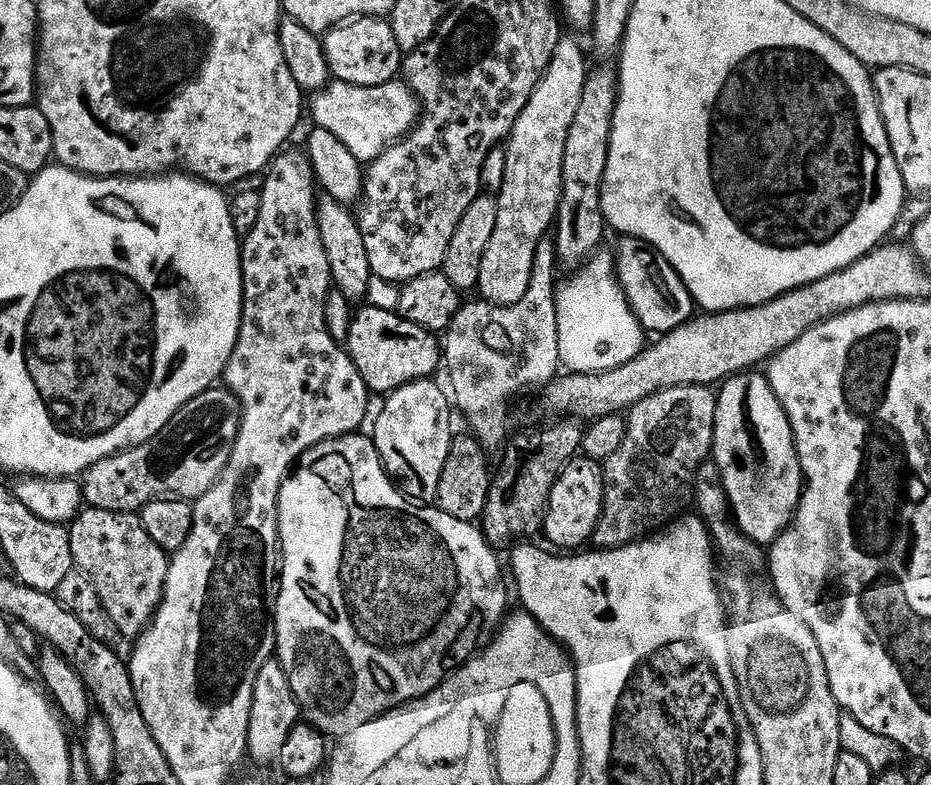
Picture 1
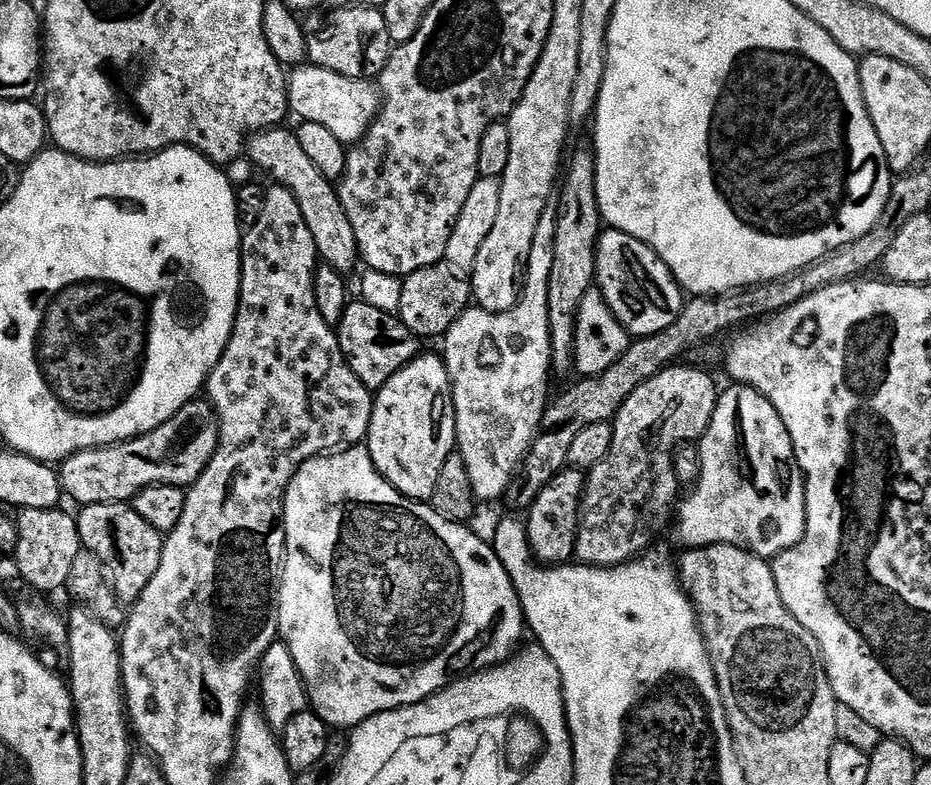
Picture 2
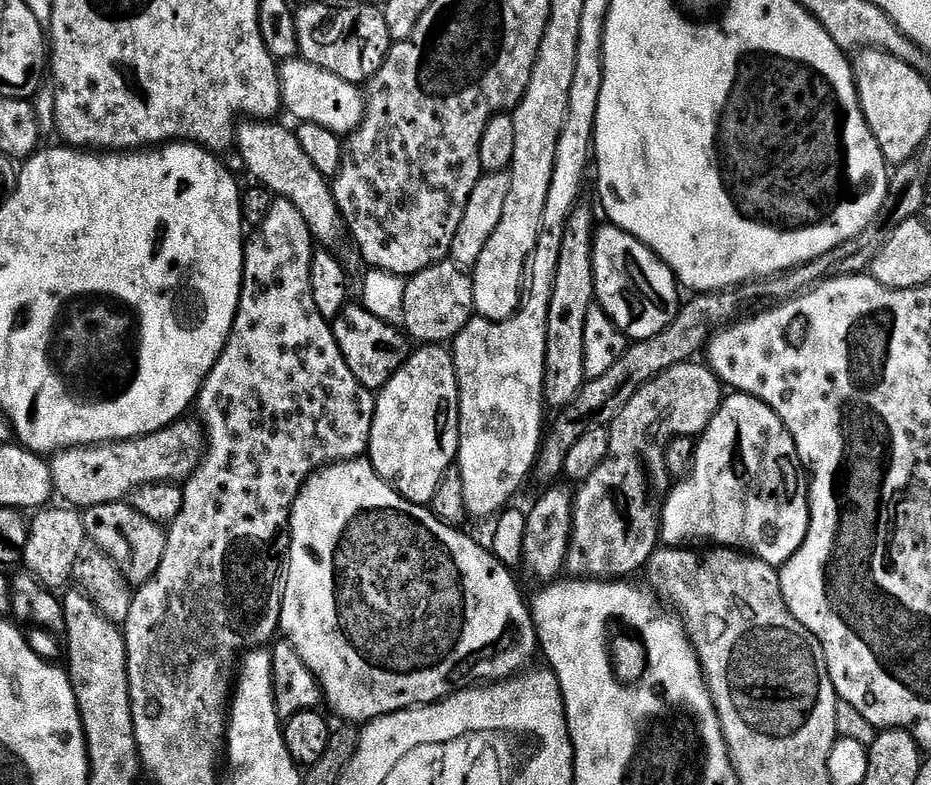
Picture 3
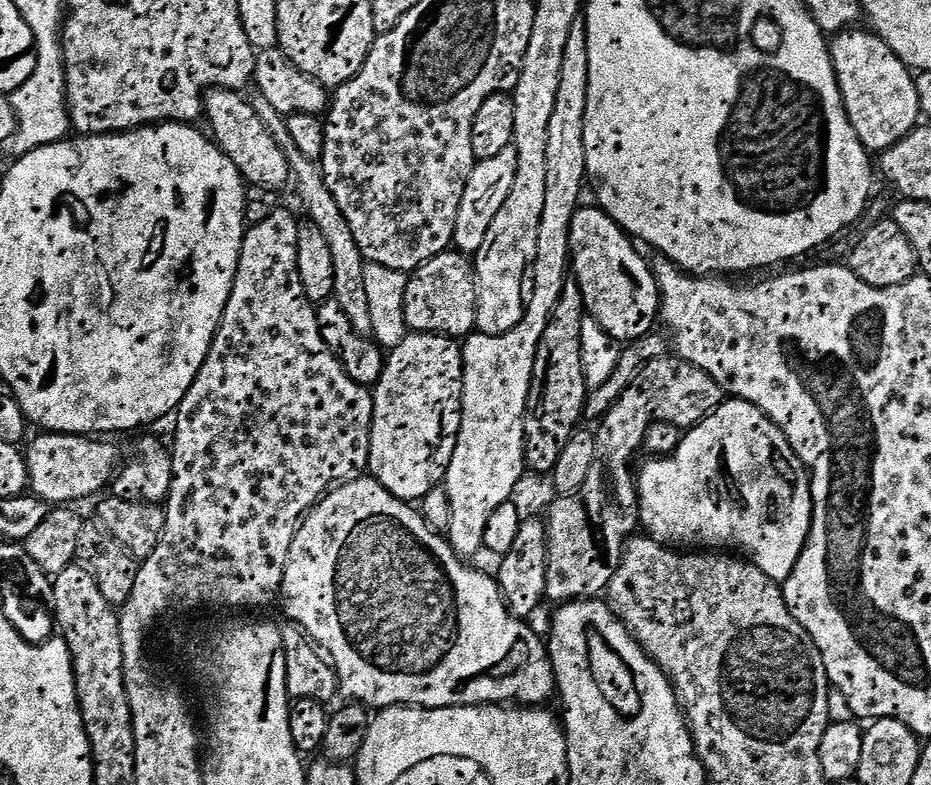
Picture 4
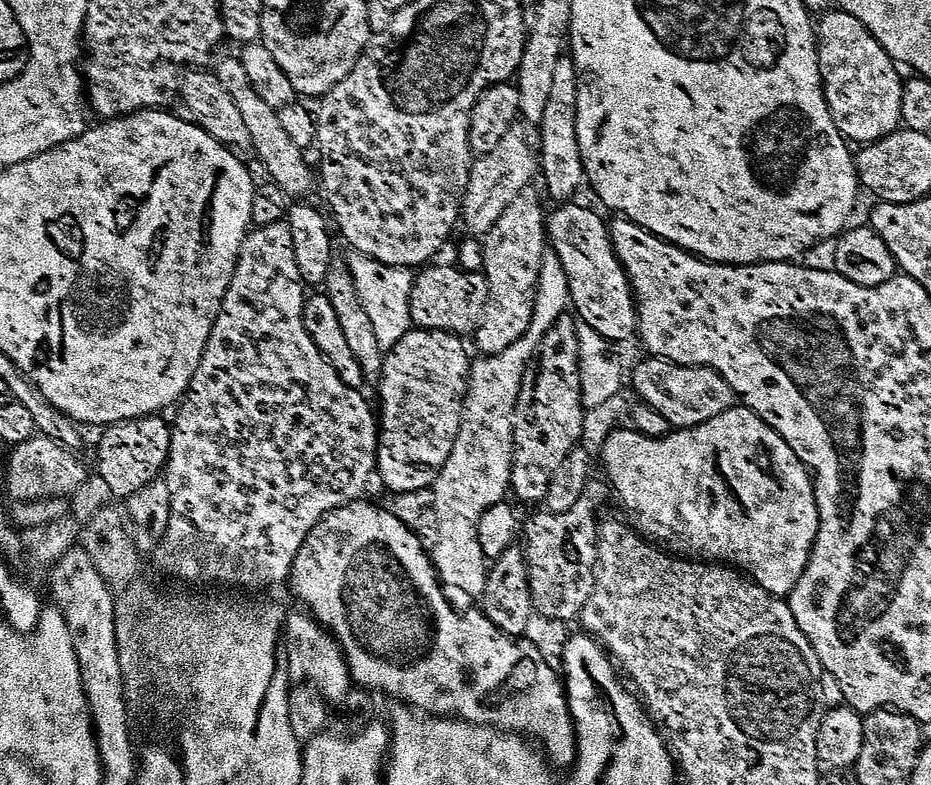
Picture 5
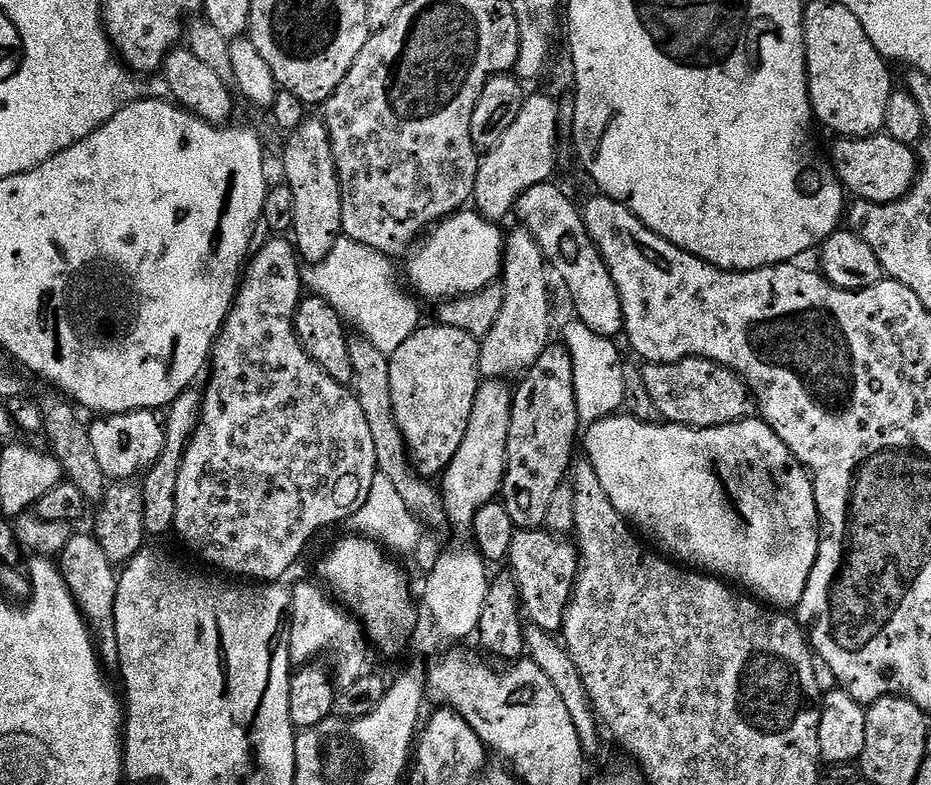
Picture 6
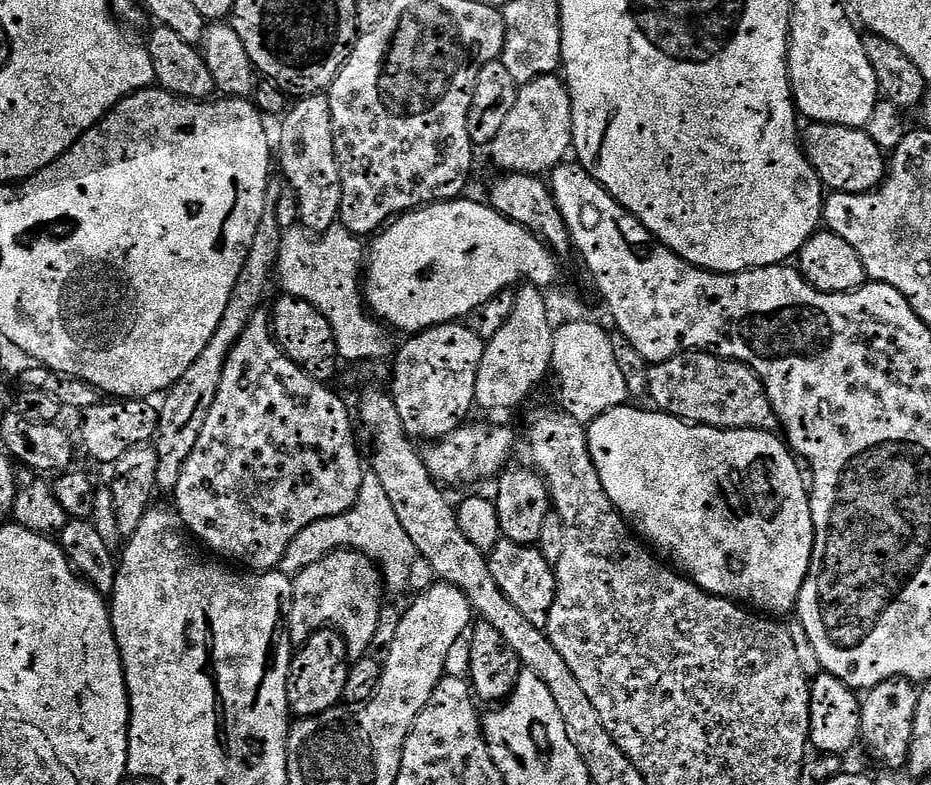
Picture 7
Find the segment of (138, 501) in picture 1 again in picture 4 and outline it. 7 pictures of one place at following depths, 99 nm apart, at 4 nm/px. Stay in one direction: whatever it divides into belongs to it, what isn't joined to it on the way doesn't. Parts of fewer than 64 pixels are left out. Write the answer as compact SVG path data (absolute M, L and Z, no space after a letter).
M65 432L40 434L26 448L31 495L40 497L49 506L72 506L77 503L75 500L99 497L99 492L111 485L122 464L115 446L104 440L107 439L93 438L91 435L71 436Z

